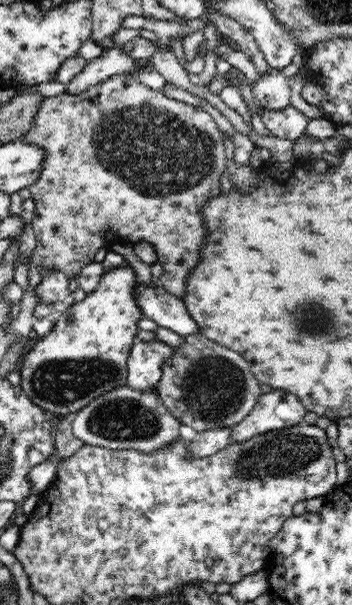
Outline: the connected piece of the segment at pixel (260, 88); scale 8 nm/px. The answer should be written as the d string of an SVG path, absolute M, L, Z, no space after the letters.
M276 68L261 75L252 88L253 96L260 106L270 110L284 110L289 105L291 90L287 78Z

